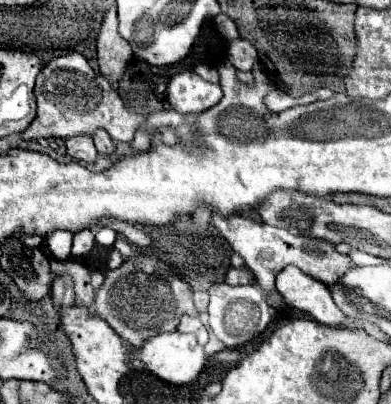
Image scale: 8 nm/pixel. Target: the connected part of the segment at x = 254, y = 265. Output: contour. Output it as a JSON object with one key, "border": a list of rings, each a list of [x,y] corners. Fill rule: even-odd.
{"border":[[[213,214],[213,226],[221,232],[221,236],[229,242],[229,246],[245,260],[245,266],[255,274],[255,280],[259,286],[269,294],[273,292],[273,282],[275,276],[289,264],[303,268],[305,274],[309,276],[319,276],[321,282],[331,286],[333,282],[339,280],[339,276],[353,266],[349,256],[343,256],[335,250],[333,244],[317,238],[307,238],[307,236],[293,236],[291,232],[283,228],[275,228],[263,222],[255,222],[245,216],[231,216],[227,220],[219,218]]]}

